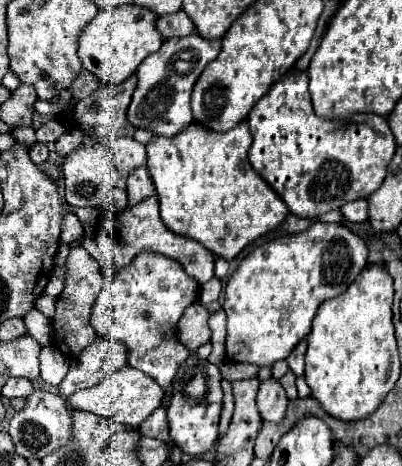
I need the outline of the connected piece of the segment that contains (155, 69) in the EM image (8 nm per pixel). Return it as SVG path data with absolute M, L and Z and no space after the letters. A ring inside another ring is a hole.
M198 34L164 40L162 48L150 54L136 70L138 86L126 112L128 122L134 128L150 128L156 136L172 138L180 134L180 130L184 130L184 126L188 126L194 120L190 110L190 92L206 64L212 62L218 56L218 52L218 40L206 40Z

